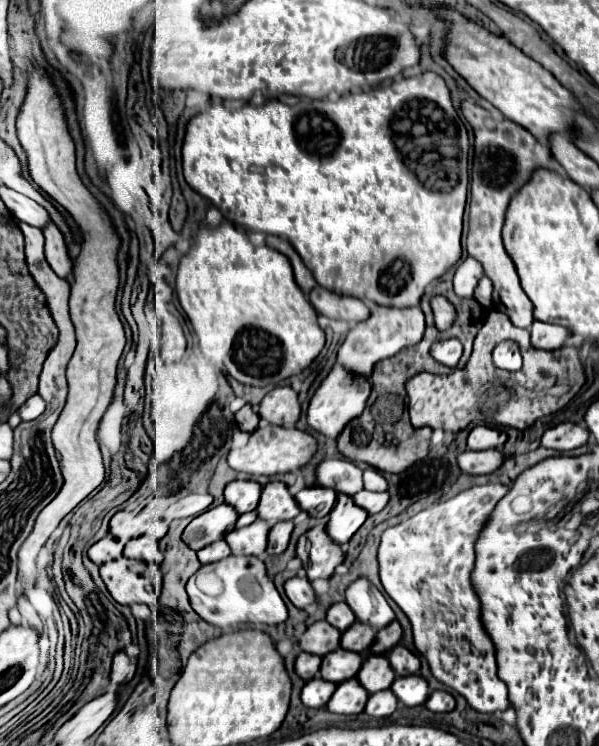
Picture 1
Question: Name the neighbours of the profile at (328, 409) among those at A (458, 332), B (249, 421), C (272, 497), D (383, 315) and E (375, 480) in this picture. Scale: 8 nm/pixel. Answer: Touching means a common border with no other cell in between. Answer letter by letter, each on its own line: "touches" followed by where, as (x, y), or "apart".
A: touches (363, 409)
B: apart
C: apart
D: touches (348, 369)
E: apart

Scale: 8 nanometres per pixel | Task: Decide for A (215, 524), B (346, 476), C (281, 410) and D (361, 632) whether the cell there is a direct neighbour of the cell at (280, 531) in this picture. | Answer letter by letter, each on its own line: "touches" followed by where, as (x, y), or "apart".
A: apart
B: apart
C: apart
D: apart

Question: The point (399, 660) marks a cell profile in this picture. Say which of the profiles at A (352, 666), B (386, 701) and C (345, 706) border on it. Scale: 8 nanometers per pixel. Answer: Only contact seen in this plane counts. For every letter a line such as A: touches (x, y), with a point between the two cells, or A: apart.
A: apart
B: apart
C: apart

